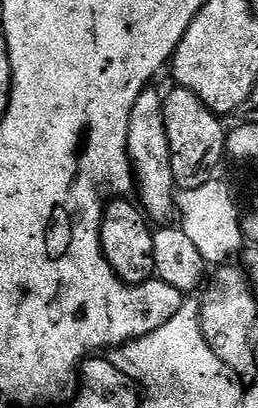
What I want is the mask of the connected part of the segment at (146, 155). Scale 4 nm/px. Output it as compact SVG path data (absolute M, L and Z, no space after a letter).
M148 89L137 97L137 105L133 105L133 113L129 116L129 141L127 156L131 162L131 173L135 176L135 187L141 210L148 220L155 225L167 225L176 214L175 178L173 177L173 161L169 161L169 137L165 131L165 109L163 95Z

